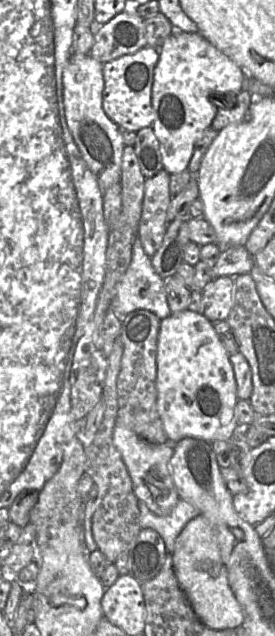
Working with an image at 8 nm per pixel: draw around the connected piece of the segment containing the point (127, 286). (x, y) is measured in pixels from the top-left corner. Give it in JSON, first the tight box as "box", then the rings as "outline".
{"box":[111,238,172,320],"outline":[[[138,238],[133,243],[130,265],[117,285],[111,307],[111,311],[118,316],[126,316],[135,310],[153,312],[161,320],[172,314],[167,302],[165,279],[153,268],[151,258],[145,253]]]}

